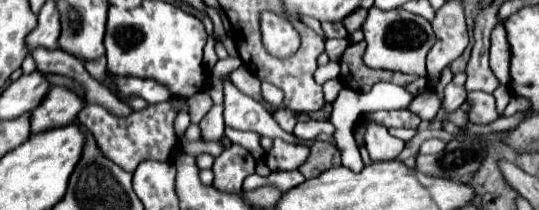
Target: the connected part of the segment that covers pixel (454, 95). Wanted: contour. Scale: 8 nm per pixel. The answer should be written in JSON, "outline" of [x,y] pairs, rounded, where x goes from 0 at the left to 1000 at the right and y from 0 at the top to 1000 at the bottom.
{"outline":[[[833,395],[822,433],[822,529],[826,538],[840,538],[848,529],[859,490],[863,490],[863,462],[866,462],[866,433],[863,414],[848,414],[840,395]]]}

